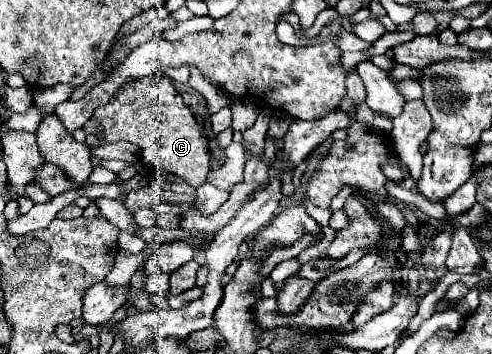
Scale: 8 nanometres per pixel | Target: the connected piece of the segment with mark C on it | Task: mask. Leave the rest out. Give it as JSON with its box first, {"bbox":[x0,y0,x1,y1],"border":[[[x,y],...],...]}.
{"bbox":[95,75,211,187],"border":[[[149,75],[149,77],[139,77],[135,81],[129,81],[117,89],[117,93],[109,99],[109,103],[99,105],[95,109],[95,119],[99,119],[105,127],[105,143],[115,143],[115,141],[129,141],[139,147],[139,153],[143,157],[143,163],[169,171],[177,177],[181,177],[185,183],[191,187],[199,187],[201,183],[207,181],[207,173],[211,169],[211,155],[207,147],[207,139],[201,133],[201,125],[191,113],[191,109],[181,101],[181,95],[173,87],[173,81],[165,75]]]}

